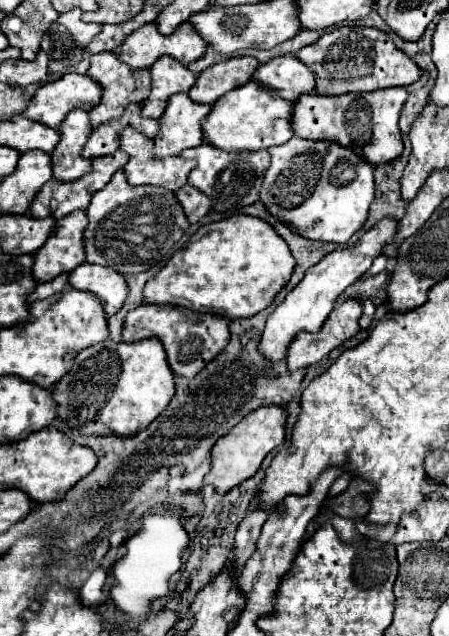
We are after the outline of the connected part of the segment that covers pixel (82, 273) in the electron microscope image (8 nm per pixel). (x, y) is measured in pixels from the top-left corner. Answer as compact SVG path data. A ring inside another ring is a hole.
M83 263L77 269L73 269L69 273L69 285L79 291L93 293L101 301L101 307L105 309L107 317L121 309L129 293L129 285L125 283L123 275L115 273L109 267L91 263Z

